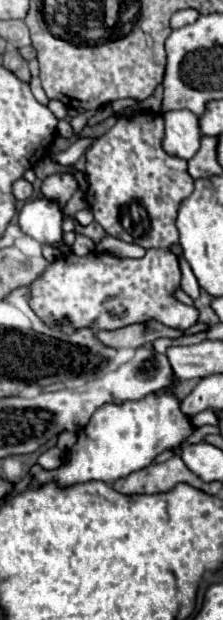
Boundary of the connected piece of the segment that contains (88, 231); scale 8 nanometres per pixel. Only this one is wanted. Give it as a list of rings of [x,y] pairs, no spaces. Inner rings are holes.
[[[76,224],[76,230],[78,232],[82,232],[82,234],[86,234],[88,238],[92,238],[96,244],[102,240],[102,238],[106,238],[106,232],[104,232],[104,228],[100,226],[100,224],[92,224],[92,226],[86,226],[86,228],[80,228],[78,224]]]

